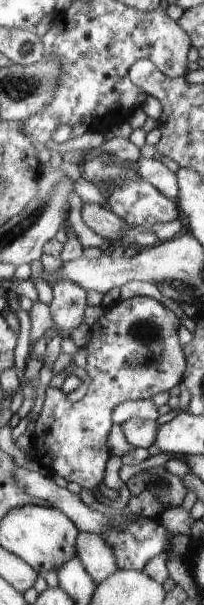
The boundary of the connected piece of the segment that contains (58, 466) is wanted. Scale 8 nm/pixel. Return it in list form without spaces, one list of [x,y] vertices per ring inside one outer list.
[[[133,297],[119,300],[102,310],[99,319],[89,327],[91,339],[85,346],[89,352],[86,370],[91,377],[85,397],[72,403],[61,390],[49,387],[45,391],[45,403],[35,424],[31,448],[33,459],[41,467],[48,469],[51,475],[59,475],[65,481],[75,482],[91,492],[105,477],[105,463],[111,455],[107,439],[113,426],[114,410],[125,401],[151,400],[159,393],[168,392],[185,376],[185,363],[188,363],[185,361],[186,355],[183,355],[185,349],[181,349],[181,343],[177,339],[180,319],[157,299]]]

